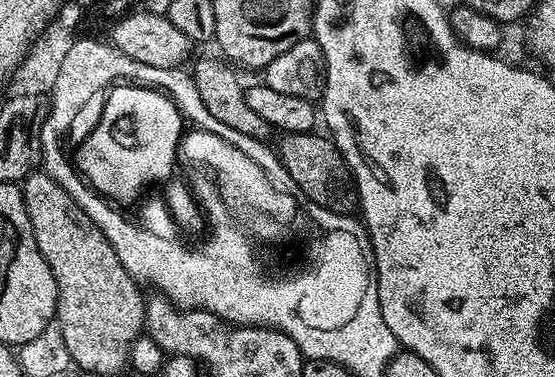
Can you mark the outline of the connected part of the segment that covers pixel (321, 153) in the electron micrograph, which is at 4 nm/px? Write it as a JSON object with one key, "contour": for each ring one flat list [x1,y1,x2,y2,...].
{"contour":[[318,131,309,133,287,133,281,138,280,158,288,175,292,175,294,189,302,192,309,204,319,205,332,212,350,215,358,204,358,191,354,188,354,177,329,136,321,137]]}

